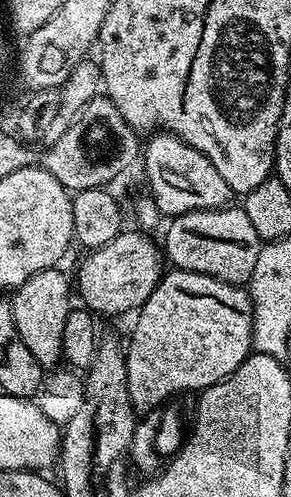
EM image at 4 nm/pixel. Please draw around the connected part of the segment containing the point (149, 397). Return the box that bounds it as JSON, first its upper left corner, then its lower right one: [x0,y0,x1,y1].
[126,269,252,414]

